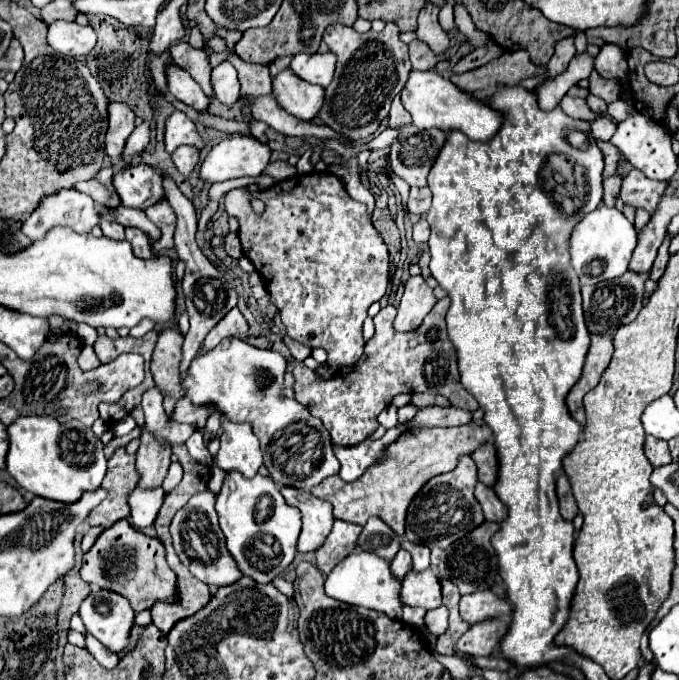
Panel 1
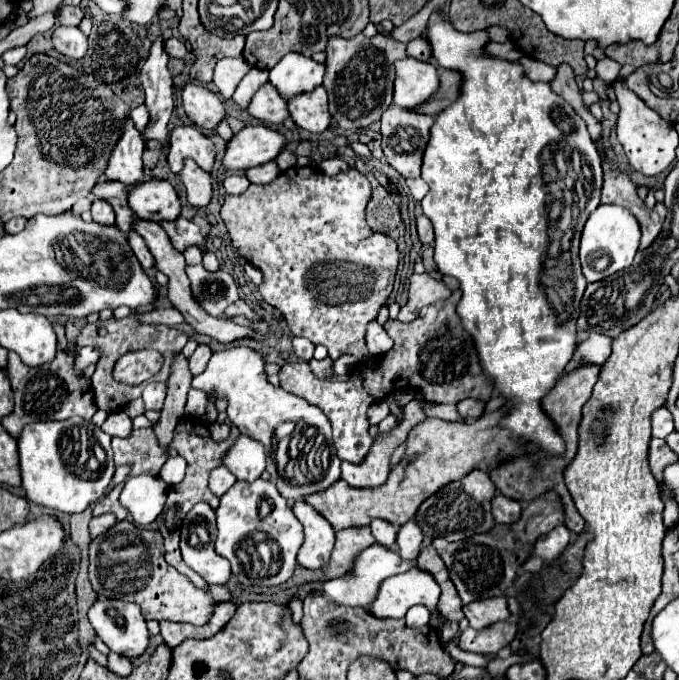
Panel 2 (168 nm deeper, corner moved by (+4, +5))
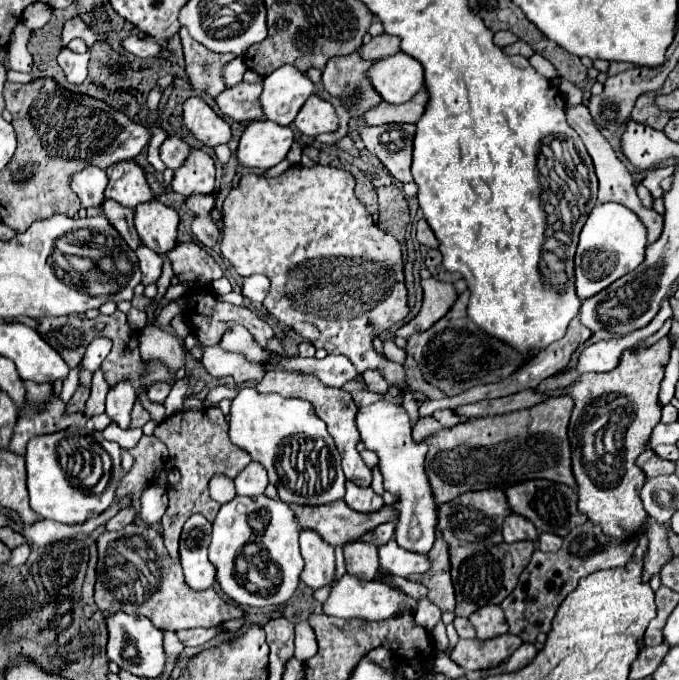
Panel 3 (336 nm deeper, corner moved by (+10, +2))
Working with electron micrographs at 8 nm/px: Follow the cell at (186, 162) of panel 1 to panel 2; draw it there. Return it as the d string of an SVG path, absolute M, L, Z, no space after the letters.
M184 161L184 169L178 175L186 187L186 197L190 205L206 207L212 199L212 179L208 173L198 169L194 161Z

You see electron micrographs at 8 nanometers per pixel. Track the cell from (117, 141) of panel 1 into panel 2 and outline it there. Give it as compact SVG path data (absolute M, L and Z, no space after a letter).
M128 119L124 125L124 133L108 161L108 169L104 173L106 179L120 181L124 185L138 185L140 181L144 181L142 151L144 151L142 135Z

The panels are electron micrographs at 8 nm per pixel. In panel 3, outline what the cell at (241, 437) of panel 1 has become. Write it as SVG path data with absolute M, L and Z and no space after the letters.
M250 462L234 478L234 484L236 484L236 492L238 494L244 494L244 496L258 496L258 494L262 494L264 488L266 488L266 484L268 484L264 466L262 464L256 464L256 462Z

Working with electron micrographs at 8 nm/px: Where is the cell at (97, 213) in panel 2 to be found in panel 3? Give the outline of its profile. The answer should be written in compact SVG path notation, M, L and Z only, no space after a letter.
M84 168L82 172L78 172L72 180L72 188L78 194L78 198L82 200L82 206L88 208L98 208L104 200L104 190L106 190L108 178L106 172L100 168Z

